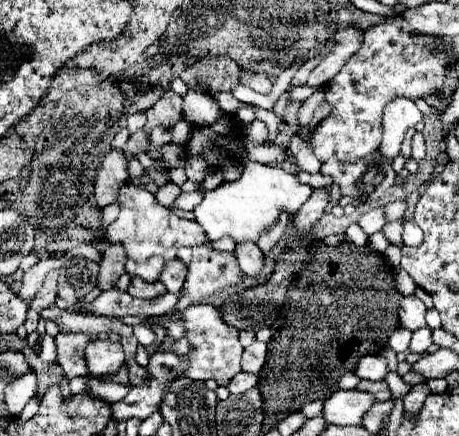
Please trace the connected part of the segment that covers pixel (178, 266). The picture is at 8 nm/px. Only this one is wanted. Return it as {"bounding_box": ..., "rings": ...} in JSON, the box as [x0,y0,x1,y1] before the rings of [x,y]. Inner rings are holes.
{"bounding_box":[160,258,188,292],"rings":[[[174,258],[172,262],[168,262],[168,264],[164,266],[160,280],[162,280],[164,286],[168,288],[168,292],[178,292],[180,286],[184,284],[186,272],[188,272],[188,266],[186,266],[184,262],[180,262],[178,258]]]}

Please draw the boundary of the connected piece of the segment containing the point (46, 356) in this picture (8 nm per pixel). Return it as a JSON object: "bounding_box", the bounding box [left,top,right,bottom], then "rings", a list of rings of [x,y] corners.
{"bounding_box":[40,336,56,362],"rings":[[[44,336],[44,340],[42,340],[42,350],[40,350],[40,358],[44,360],[44,362],[54,362],[56,360],[56,344],[54,344],[54,338],[52,336]]]}

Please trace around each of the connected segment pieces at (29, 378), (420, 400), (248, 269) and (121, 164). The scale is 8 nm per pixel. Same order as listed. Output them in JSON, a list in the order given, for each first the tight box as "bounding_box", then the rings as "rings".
[{"bounding_box":[4,370,36,416],"rings":[[[30,370],[28,374],[10,382],[4,392],[6,392],[6,410],[12,416],[20,416],[24,406],[28,404],[28,400],[36,394],[36,374],[34,374],[34,370]]]},{"bounding_box":[404,382,430,414],"rings":[[[420,382],[420,384],[412,386],[412,390],[410,390],[410,392],[406,394],[406,398],[404,398],[404,412],[416,414],[416,410],[424,404],[424,398],[426,398],[428,392],[430,392],[430,390],[428,390],[428,384],[426,384],[426,382]]]},{"bounding_box":[234,244,264,276],"rings":[[[256,244],[236,246],[234,254],[246,276],[260,276],[262,266],[264,266],[264,254],[260,252],[260,248]]]},{"bounding_box":[94,148,128,208],"rings":[[[112,148],[104,156],[96,176],[96,190],[94,190],[94,196],[100,208],[104,208],[106,204],[118,198],[120,186],[126,182],[126,172],[128,172],[126,168],[128,168],[128,160],[122,150]]]}]

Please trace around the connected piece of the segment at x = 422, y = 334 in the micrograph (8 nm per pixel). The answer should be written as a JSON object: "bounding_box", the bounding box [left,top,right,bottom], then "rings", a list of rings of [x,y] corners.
{"bounding_box":[410,328,432,354],"rings":[[[430,328],[414,330],[414,334],[412,334],[412,342],[410,342],[410,352],[424,354],[424,352],[428,350],[430,344],[432,344],[432,330],[430,330]]]}

